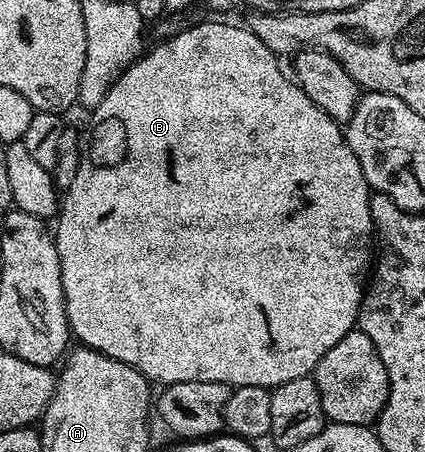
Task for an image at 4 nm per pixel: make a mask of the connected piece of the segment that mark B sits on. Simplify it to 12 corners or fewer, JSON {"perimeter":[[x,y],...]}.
{"perimeter":[[233,23],[91,111],[72,338],[275,388],[357,326],[371,188]]}

